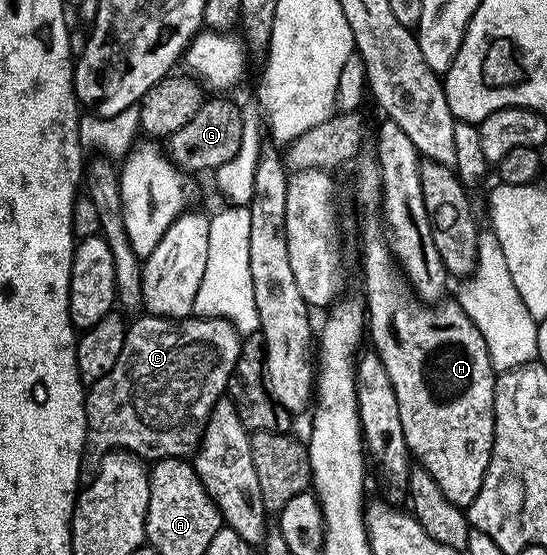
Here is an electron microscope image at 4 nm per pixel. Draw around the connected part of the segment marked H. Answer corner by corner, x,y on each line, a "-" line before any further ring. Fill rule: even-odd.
365,150
356,157
356,164
357,200
361,203
362,210
365,211
365,257
362,258
361,264
365,267
363,303
367,309
367,336
368,339
373,339
374,345
372,344
372,347
375,349
378,358
383,362
383,366
387,366
387,378
391,378
391,386
395,386
395,398
399,398
399,419
403,422
403,438
407,442
410,455
420,467
427,470
427,474
431,474
431,478
435,478
435,482
439,482
439,490
443,490
443,495
446,496
449,502
460,508
468,509
469,504
475,502
475,498
483,486
483,478
489,468
489,460
493,456
493,387
497,384
497,376
493,371
493,363
489,357
487,342
483,342
483,334
479,334
479,330
475,330
475,326
469,321
467,314
461,309
461,305
457,303
456,299
445,298
440,302
422,302
417,298
405,300
408,296
411,296
409,281
405,279
396,258
393,257
393,252
389,249
388,239
383,235
383,221
379,215
381,195
383,194
379,162
372,151

